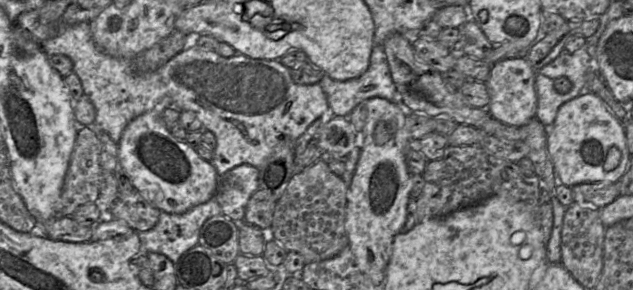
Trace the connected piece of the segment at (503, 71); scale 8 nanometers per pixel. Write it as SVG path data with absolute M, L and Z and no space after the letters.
M526 57L509 58L495 63L485 83L489 104L486 110L500 122L509 126L522 127L536 118L537 95L535 88L536 71Z

